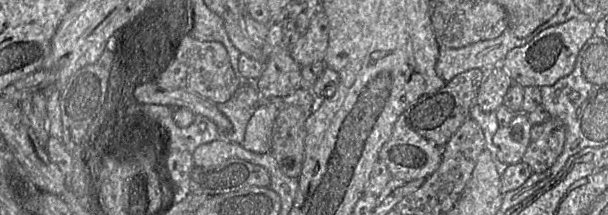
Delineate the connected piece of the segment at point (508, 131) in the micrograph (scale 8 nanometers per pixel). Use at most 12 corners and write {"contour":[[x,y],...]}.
{"contour":[[523,112],[493,136],[499,161],[522,162],[532,124]]}

